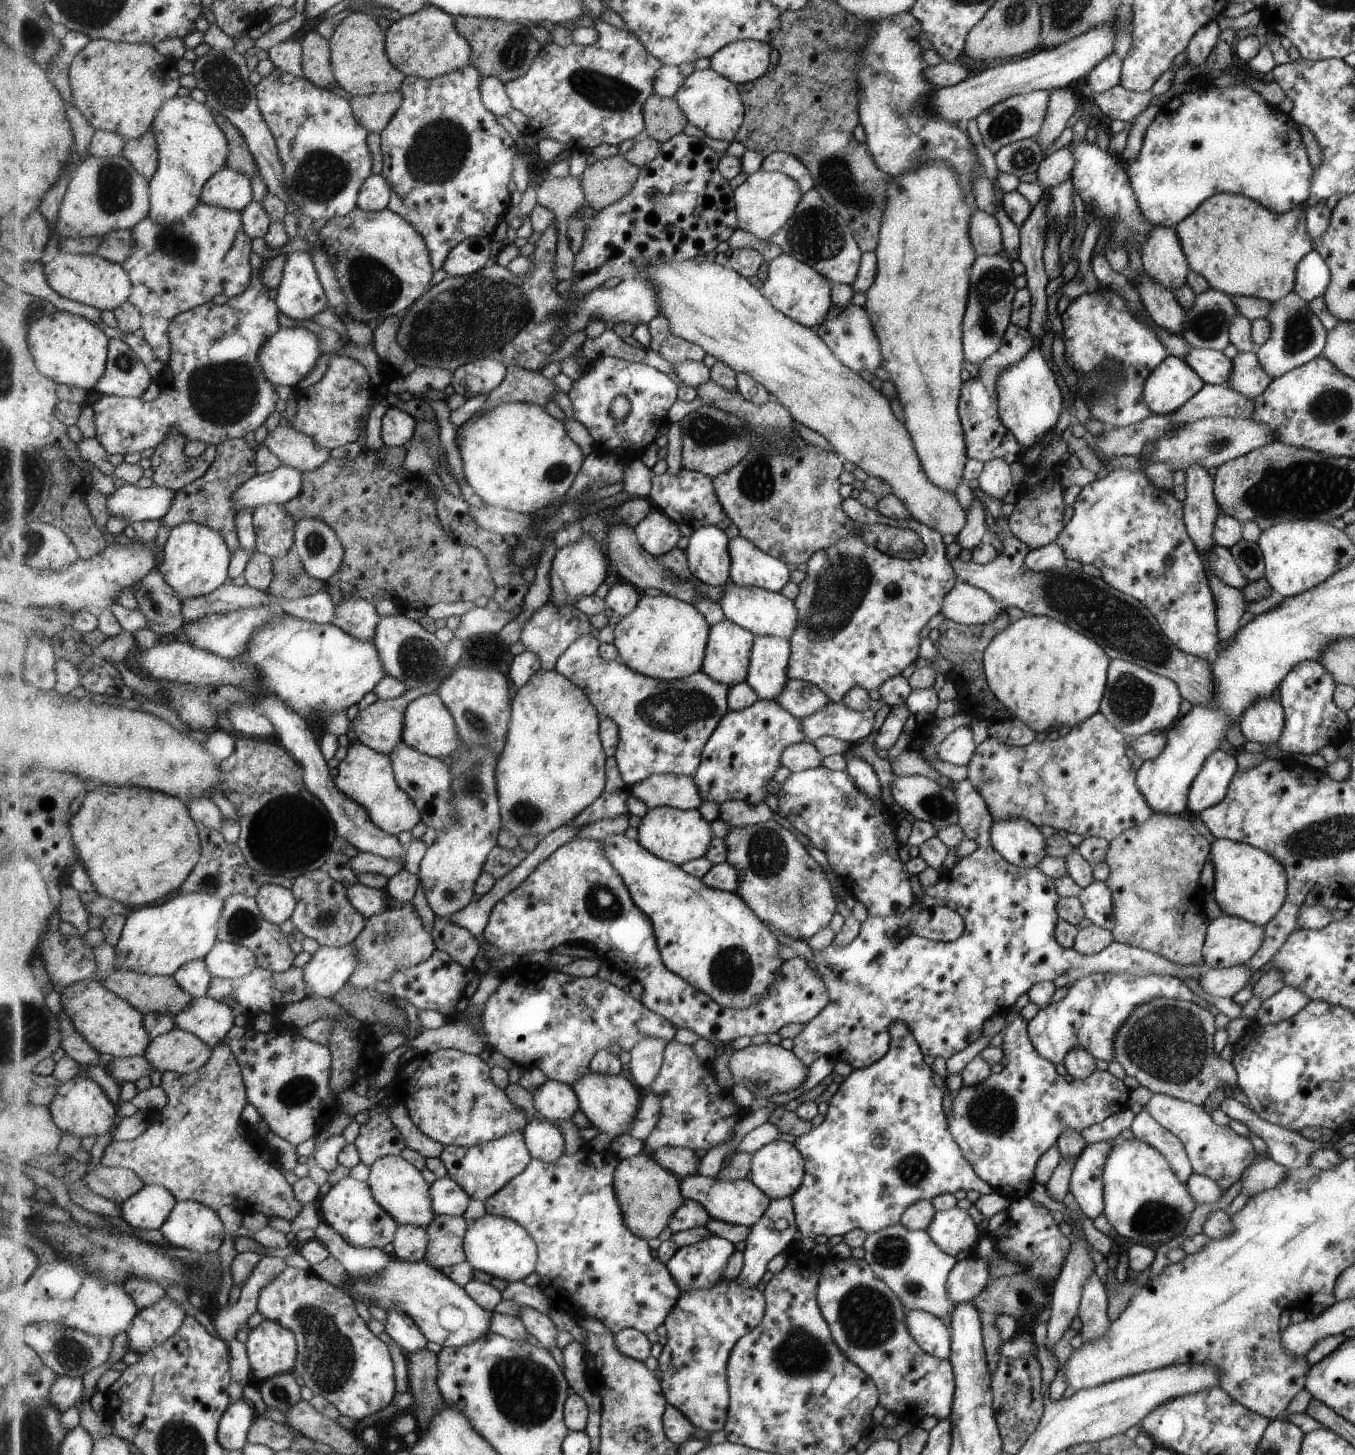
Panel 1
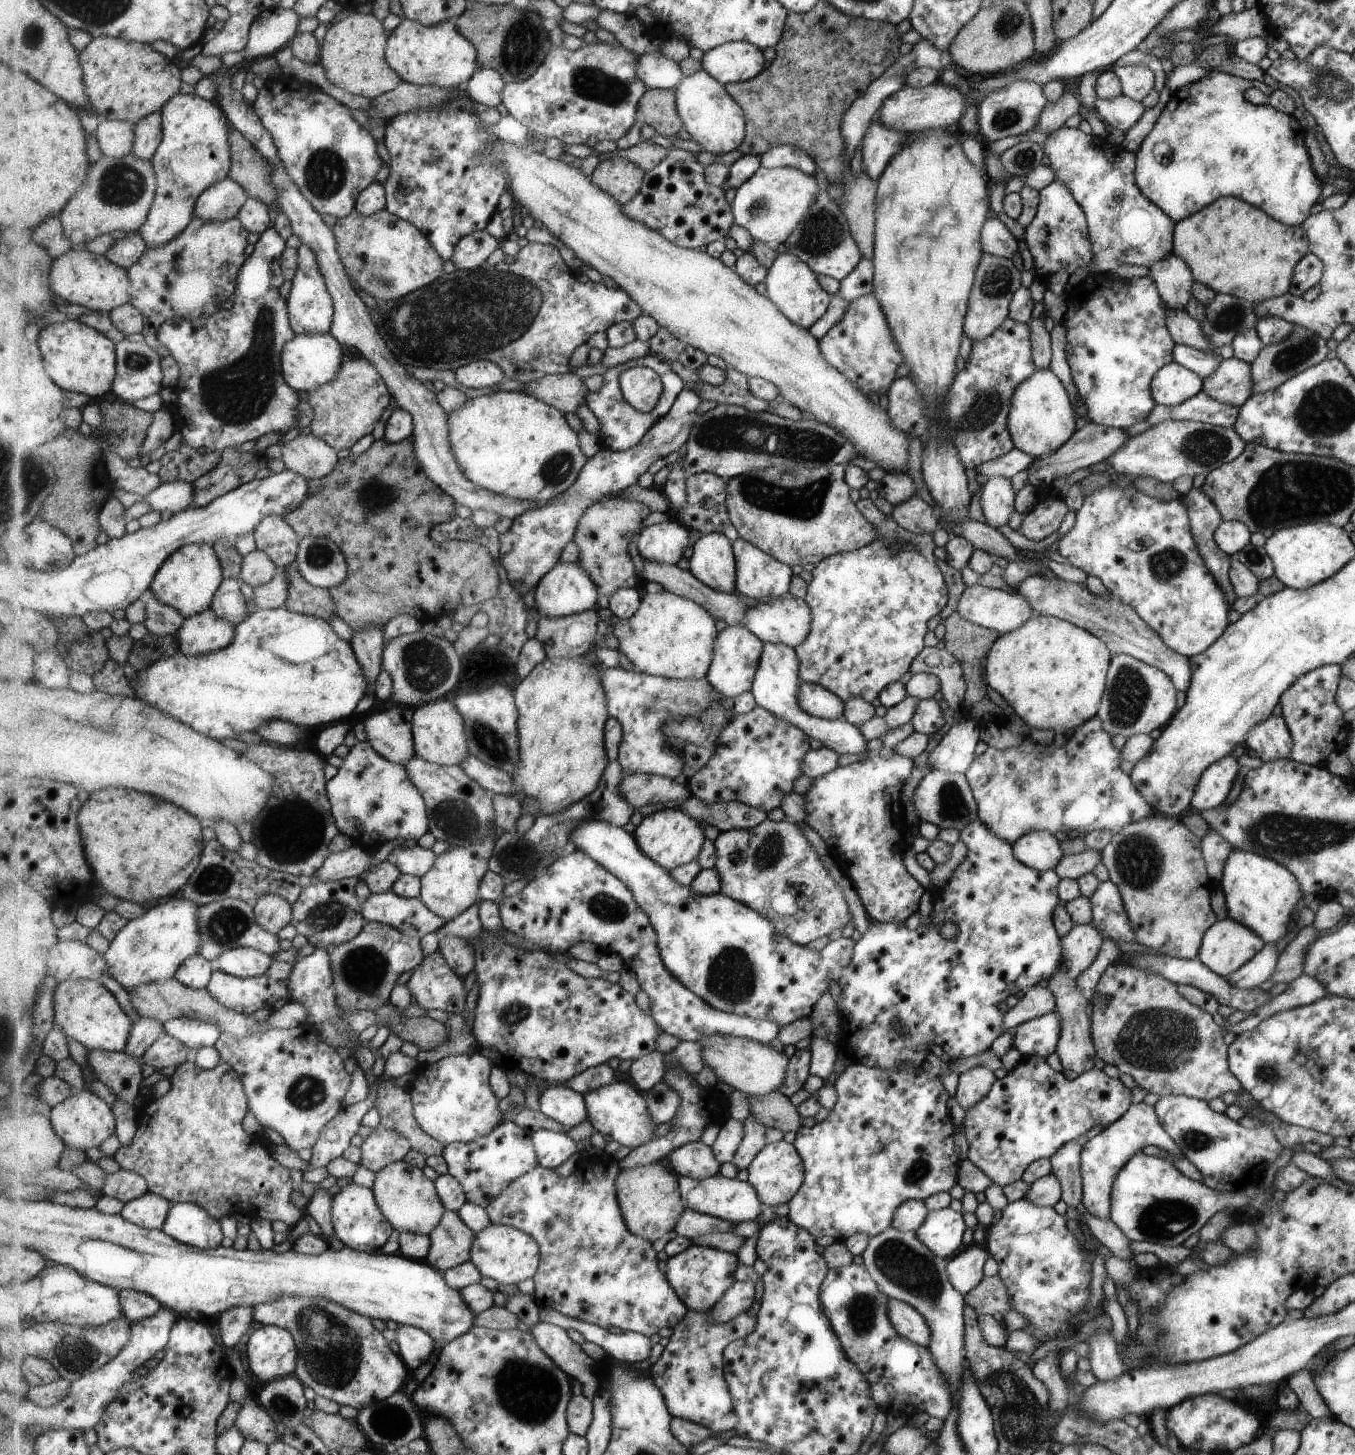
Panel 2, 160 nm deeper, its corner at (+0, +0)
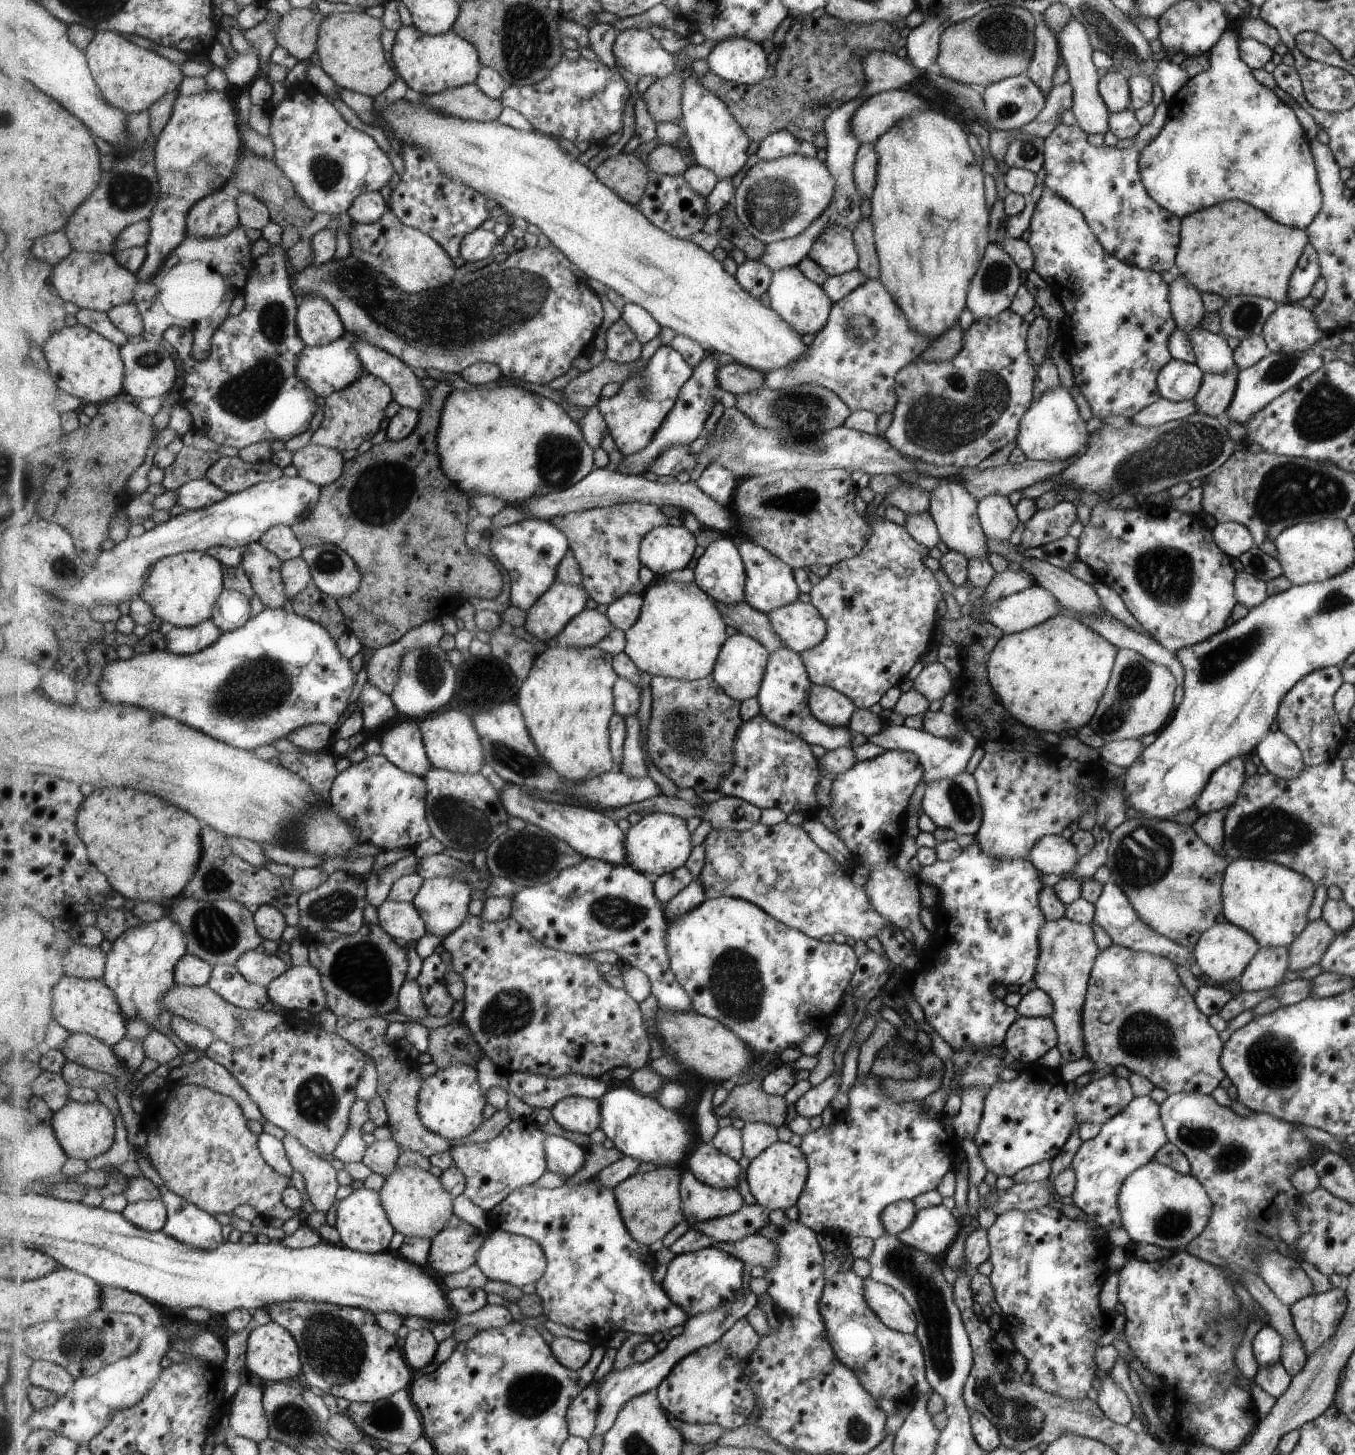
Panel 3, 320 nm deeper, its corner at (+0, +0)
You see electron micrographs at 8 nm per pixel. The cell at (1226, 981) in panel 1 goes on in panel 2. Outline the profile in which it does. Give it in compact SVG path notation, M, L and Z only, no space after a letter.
M1265 943L1263 948L1241 965L1235 972L1228 974L1225 980L1238 989L1252 989L1271 978L1277 966L1280 954L1275 943Z

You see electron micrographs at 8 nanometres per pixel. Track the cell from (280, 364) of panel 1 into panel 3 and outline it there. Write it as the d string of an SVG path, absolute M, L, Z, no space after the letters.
M346 335L331 344L305 349L300 354L300 362L296 371L298 377L303 379L318 396L326 399L330 394L347 389L355 381L359 381L367 372L367 368L358 355L352 339Z

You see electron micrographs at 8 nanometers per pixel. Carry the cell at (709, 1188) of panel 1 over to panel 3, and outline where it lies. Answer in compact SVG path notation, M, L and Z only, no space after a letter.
M684 1171L681 1179L684 1216L690 1226L737 1212L745 1198L737 1187L715 1188L701 1182L693 1171Z

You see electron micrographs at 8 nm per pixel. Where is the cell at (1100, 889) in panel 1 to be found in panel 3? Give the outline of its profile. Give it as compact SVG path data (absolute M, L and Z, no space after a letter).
M1105 883L1097 900L1094 902L1092 922L1099 924L1109 936L1113 944L1127 947L1137 952L1148 952L1154 955L1163 955L1177 966L1189 968L1189 962L1195 960L1193 952L1171 939L1157 934L1145 921L1138 917L1127 895L1115 883Z

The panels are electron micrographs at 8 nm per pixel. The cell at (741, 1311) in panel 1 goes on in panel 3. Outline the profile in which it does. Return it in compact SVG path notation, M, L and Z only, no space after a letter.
M747 1317L741 1318L717 1342L701 1347L678 1362L657 1389L661 1404L677 1419L693 1424L720 1424L733 1430L745 1425L756 1406L756 1394L749 1386L742 1363L761 1340Z

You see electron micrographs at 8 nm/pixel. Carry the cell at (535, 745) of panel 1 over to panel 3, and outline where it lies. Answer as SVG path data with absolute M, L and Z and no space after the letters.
M548 647L545 652L542 652L534 662L533 670L529 676L523 681L522 686L518 692L517 703L523 711L526 725L529 732L532 734L533 740L536 742L537 748L540 753L545 757L545 760L557 771L562 774L564 779L568 781L578 781L579 779L595 778L597 775L613 771L617 769L614 756L612 755L612 748L610 746L610 722L615 710L615 695L614 686L619 675L614 669L614 656L610 652L605 652L597 647Z

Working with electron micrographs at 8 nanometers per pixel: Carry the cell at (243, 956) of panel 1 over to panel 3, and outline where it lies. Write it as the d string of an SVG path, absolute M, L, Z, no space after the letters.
M260 948L242 954L236 965L245 978L264 987L268 987L290 967L279 956Z

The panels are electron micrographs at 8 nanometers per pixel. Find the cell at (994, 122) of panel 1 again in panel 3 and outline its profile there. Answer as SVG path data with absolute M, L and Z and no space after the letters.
M1025 74L1005 77L992 85L987 85L982 97L986 110L985 124L990 130L997 131L1009 131L1027 125L1028 122L1039 116L1045 102L1045 95L1041 92L1040 87Z

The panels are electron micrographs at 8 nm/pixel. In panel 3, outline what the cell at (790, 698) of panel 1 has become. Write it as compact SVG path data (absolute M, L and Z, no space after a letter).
M816 685L810 696L813 714L827 726L847 729L854 711L857 710L850 698L829 687Z

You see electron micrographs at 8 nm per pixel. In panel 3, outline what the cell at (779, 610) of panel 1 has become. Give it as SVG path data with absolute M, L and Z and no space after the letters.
M797 601L768 614L787 648L803 653L815 648L826 636L826 622L812 603Z

